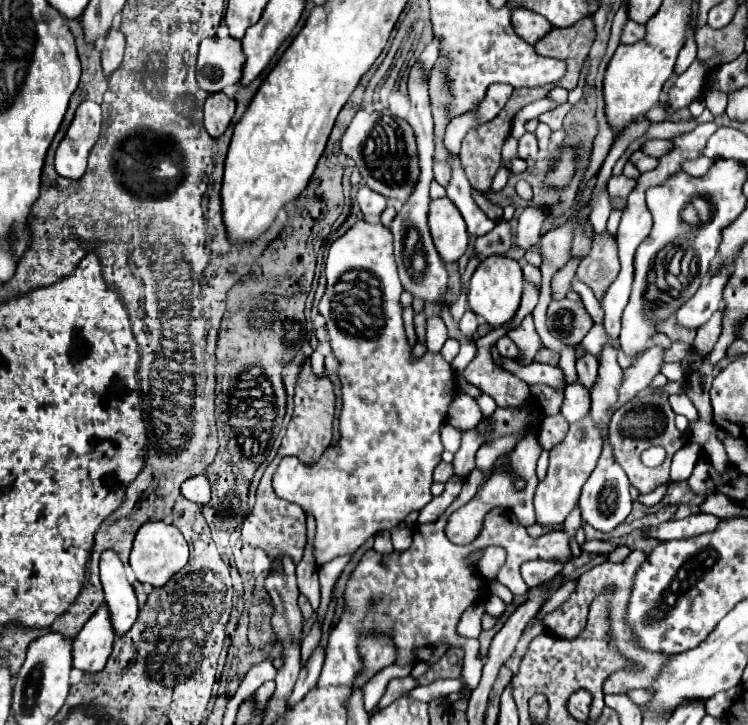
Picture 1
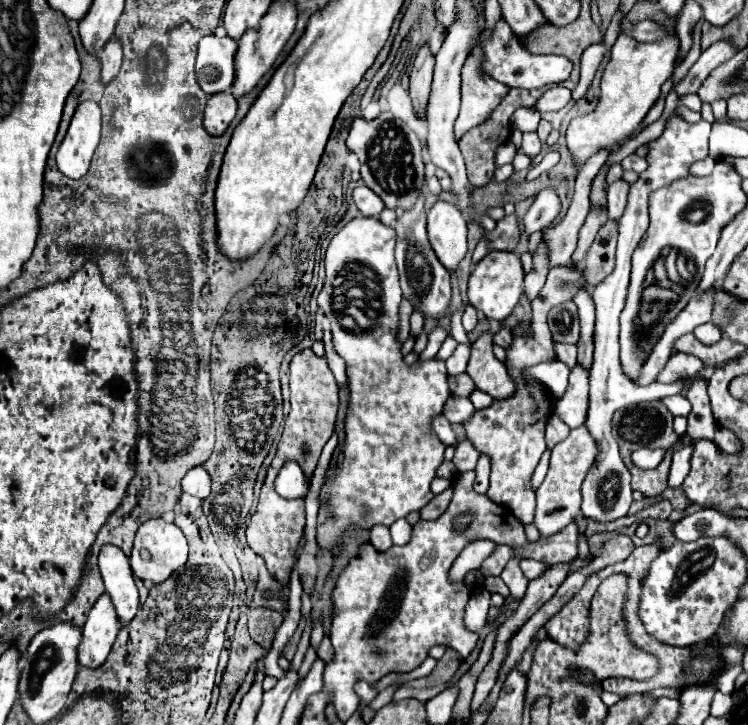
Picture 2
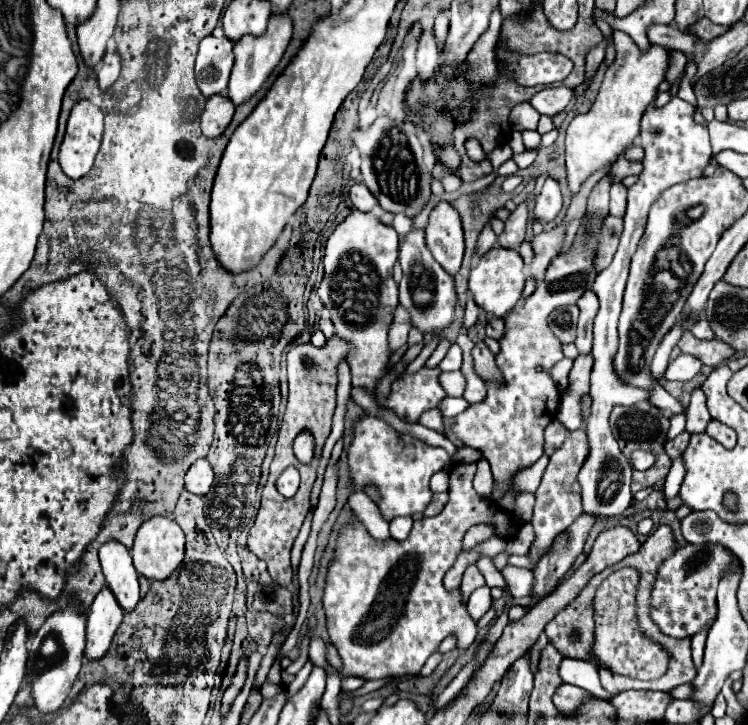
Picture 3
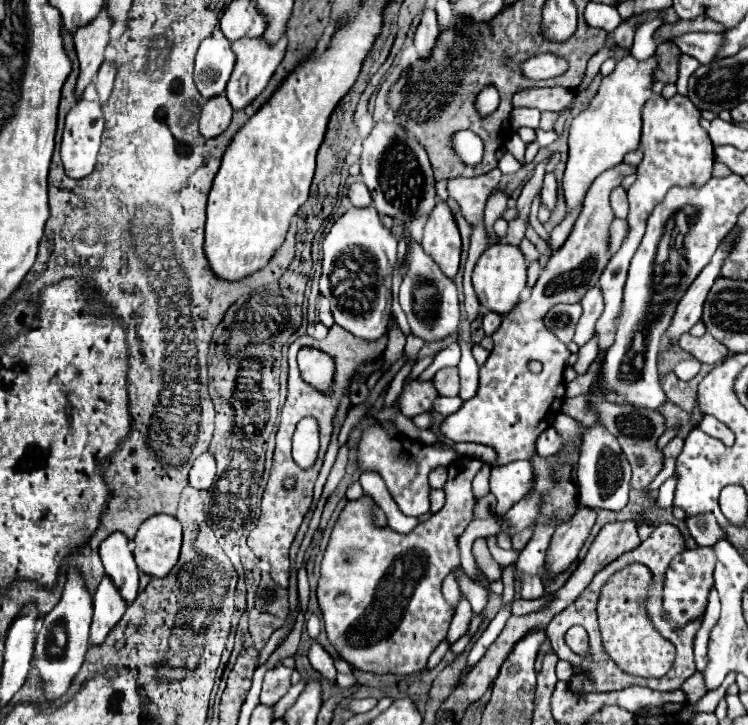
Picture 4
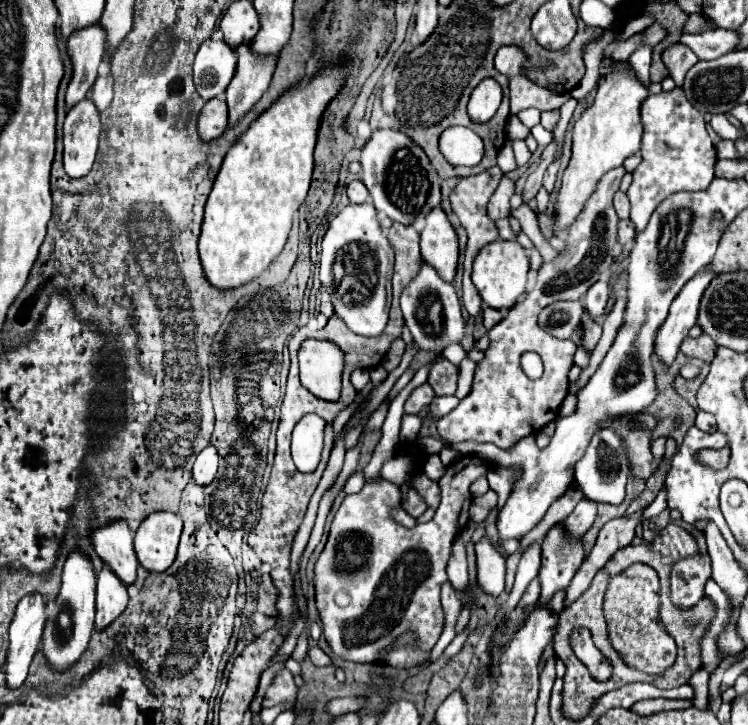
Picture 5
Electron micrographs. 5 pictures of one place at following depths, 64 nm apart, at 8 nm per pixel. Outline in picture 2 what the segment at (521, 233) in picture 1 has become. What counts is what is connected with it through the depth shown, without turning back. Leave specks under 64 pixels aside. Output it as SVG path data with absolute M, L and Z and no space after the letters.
M552 188L542 190L532 202L530 210L522 218L522 230L526 236L532 236L538 230L544 230L560 214L560 200Z

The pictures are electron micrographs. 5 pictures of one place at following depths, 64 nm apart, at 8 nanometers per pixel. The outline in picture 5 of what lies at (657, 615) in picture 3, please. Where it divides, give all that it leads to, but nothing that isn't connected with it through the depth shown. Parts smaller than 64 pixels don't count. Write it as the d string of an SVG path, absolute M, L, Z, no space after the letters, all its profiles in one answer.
M694 554L694 556L688 556L688 558L682 558L678 560L674 566L672 566L672 572L670 572L670 598L672 598L672 604L676 608L692 608L698 604L698 600L704 596L704 586L710 578L710 556L708 554Z

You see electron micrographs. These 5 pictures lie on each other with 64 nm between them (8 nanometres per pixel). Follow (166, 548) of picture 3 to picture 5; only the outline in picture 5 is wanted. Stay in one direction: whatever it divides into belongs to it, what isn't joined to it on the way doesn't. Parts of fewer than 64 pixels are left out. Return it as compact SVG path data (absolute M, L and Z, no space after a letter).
M154 512L140 524L134 536L138 564L148 572L166 572L178 550L182 520L172 512Z

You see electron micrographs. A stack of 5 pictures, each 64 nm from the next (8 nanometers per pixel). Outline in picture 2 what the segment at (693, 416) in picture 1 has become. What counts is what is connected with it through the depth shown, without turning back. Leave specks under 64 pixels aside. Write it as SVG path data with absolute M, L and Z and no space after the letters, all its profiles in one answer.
M668 396L668 398L662 398L662 402L674 416L688 416L692 410L690 402L684 396Z

